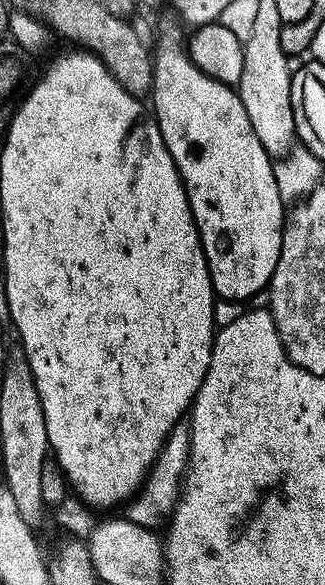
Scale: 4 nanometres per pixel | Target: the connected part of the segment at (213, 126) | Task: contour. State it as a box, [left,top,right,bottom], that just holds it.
[150,26,286,301]

